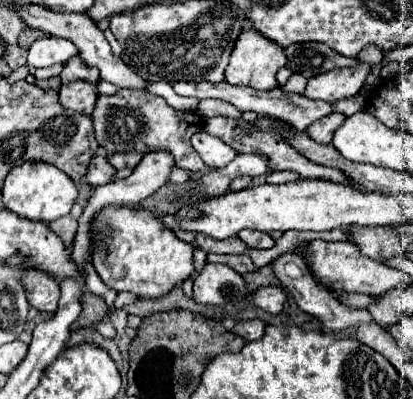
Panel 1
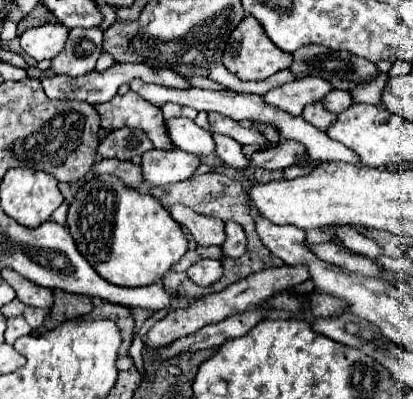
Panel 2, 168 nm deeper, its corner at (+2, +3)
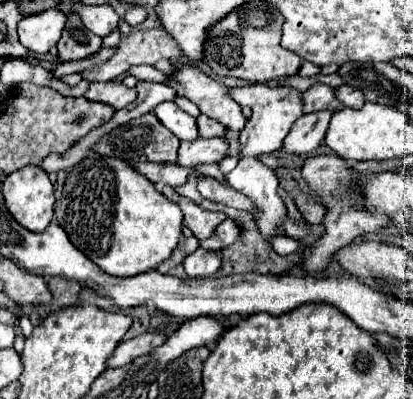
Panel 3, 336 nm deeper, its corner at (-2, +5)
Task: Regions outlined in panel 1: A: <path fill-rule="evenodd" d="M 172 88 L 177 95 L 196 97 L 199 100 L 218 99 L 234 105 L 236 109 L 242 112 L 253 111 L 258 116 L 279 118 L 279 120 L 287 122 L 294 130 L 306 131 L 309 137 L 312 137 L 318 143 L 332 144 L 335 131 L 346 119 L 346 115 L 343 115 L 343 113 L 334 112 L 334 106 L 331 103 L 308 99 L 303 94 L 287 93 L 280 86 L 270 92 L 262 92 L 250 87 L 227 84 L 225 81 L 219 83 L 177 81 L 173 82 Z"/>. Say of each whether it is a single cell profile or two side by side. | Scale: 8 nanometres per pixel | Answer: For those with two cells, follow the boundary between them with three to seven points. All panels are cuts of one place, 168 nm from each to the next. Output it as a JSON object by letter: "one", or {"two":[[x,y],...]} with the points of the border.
{"A":{"two":[[333,112],[312,121],[305,128],[306,130]]}}

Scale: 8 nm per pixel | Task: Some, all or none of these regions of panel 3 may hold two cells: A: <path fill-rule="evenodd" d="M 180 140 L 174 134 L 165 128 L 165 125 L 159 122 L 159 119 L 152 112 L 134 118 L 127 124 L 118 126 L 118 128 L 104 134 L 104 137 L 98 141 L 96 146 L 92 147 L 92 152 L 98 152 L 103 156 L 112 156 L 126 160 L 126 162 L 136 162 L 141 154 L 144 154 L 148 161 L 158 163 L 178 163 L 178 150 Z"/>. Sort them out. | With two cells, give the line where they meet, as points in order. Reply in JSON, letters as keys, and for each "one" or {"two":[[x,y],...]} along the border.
{"A":"one"}

